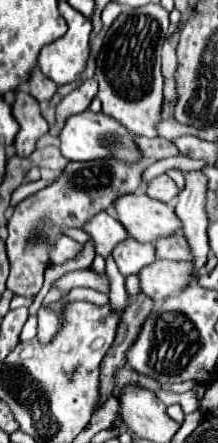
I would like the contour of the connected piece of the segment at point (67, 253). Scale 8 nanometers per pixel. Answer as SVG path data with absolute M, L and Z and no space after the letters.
M62 235L62 237L58 237L58 239L54 241L52 251L50 251L50 253L52 253L50 259L55 264L65 263L66 261L76 257L76 253L78 253L80 249L82 249L80 243L76 243L74 239Z

